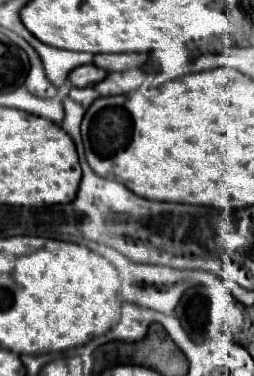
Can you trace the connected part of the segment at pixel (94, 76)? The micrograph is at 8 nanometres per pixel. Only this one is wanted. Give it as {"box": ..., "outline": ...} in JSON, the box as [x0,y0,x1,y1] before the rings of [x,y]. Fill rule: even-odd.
{"box":[69,64,107,88],"outline":[[[87,64],[87,66],[79,66],[69,74],[69,84],[75,88],[87,88],[87,86],[95,86],[97,82],[101,82],[107,74],[97,68],[95,64]]]}

